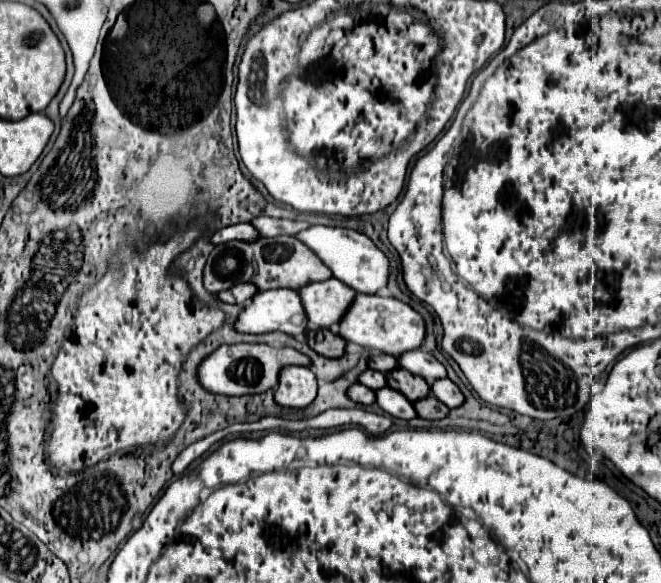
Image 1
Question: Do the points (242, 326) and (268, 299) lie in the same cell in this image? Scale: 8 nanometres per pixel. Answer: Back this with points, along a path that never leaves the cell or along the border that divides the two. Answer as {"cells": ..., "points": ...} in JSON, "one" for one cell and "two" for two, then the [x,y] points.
{"cells":"one","points":[[259,311]]}

